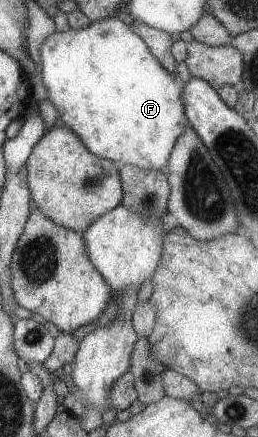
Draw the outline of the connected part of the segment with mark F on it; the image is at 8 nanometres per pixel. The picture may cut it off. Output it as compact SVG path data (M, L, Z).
M115 16L107 17L106 19L92 22L79 30L70 28L66 32L53 32L47 35L47 38L44 38L38 51L41 62L40 75L43 83L39 95L46 97L54 104L58 112L57 124L69 127L80 138L85 148L99 158L109 159L118 165L136 166L139 169L153 169L155 171L165 169L165 164L171 154L175 141L184 132L186 125L189 124L184 113L184 104L181 100L183 83L178 80L174 73L170 73L164 66L161 66L154 54L149 52L148 46L143 42L143 39L139 38L130 26L124 24Z

